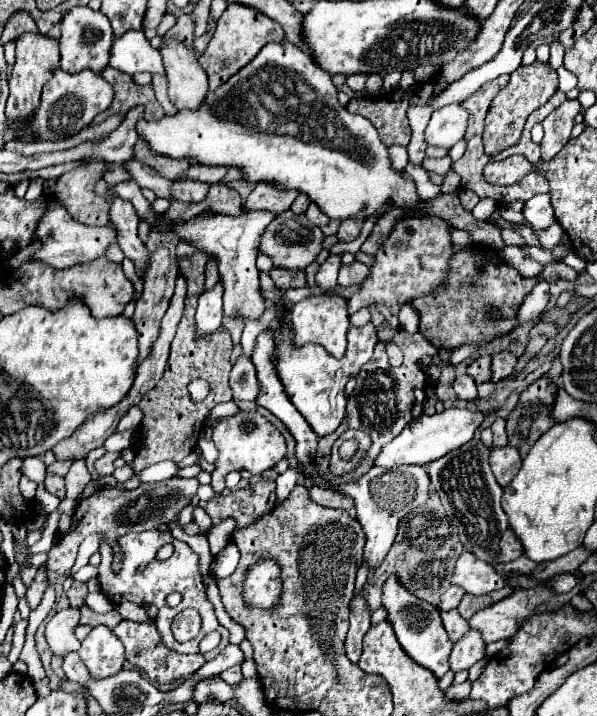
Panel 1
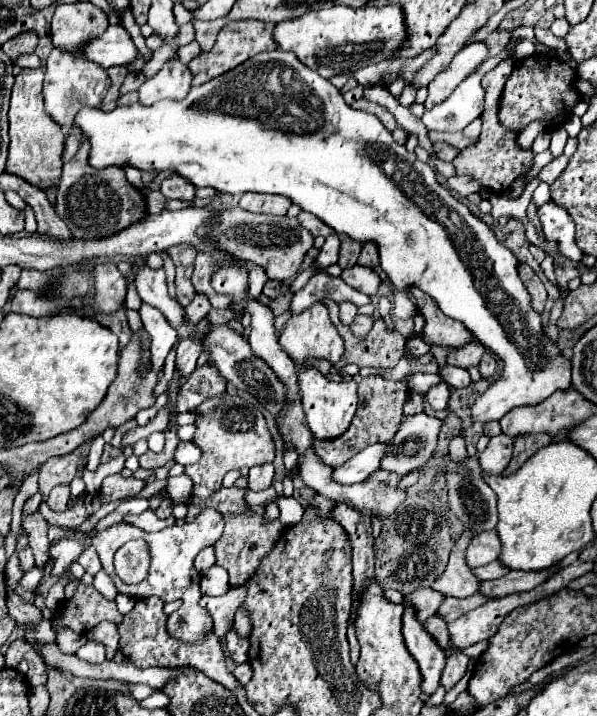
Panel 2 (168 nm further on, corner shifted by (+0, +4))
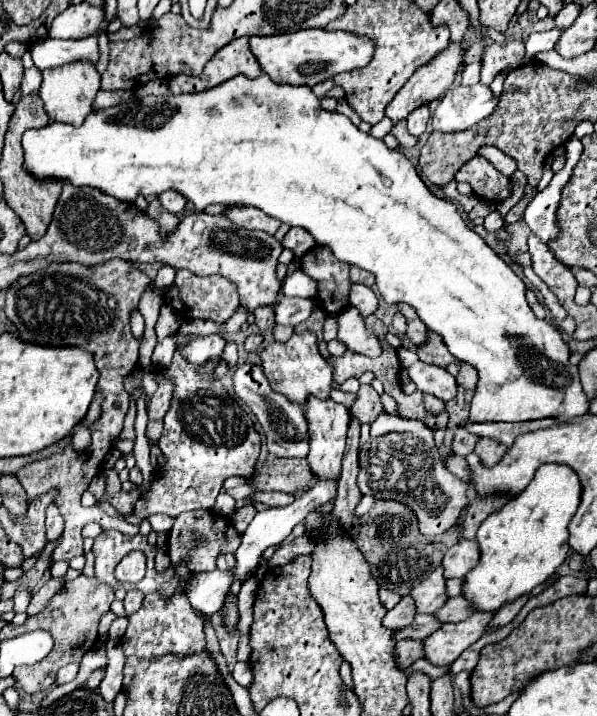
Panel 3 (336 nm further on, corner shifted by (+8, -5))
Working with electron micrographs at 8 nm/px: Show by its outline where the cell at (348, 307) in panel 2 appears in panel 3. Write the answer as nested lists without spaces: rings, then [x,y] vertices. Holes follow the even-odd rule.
[[[330,314],[330,316],[326,318],[326,322],[324,322],[324,340],[330,342],[330,340],[334,340],[336,336],[338,336],[338,316]]]

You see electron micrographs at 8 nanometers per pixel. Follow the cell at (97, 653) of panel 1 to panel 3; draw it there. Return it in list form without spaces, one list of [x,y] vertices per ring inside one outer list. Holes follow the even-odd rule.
[[[68,664],[68,666],[62,666],[56,674],[56,684],[64,684],[64,682],[72,682],[78,674],[78,668],[80,664]]]

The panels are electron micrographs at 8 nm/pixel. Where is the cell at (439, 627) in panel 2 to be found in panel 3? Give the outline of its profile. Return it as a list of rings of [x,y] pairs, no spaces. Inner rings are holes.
[[[400,640],[396,644],[396,664],[400,668],[410,668],[412,662],[424,658],[424,644],[422,642],[412,642],[408,640]]]

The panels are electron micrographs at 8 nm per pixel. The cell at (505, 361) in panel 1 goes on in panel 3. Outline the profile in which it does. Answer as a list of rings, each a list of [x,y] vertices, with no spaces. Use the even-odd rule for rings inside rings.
[[[460,364],[460,374],[456,376],[456,382],[460,386],[464,386],[466,390],[474,390],[476,388],[476,382],[478,382],[478,370],[474,366],[468,366],[468,364]]]

